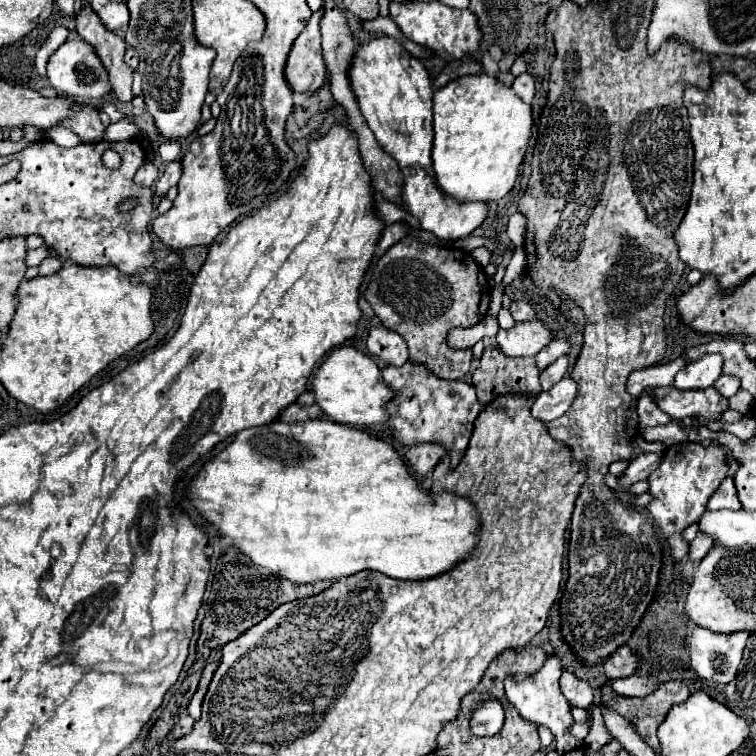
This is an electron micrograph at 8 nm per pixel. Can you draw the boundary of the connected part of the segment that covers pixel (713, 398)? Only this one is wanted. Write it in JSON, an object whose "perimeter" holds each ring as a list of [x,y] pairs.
{"perimeter":[[[662,386],[654,388],[654,398],[658,408],[674,420],[682,420],[686,416],[716,420],[728,410],[728,400],[714,388],[706,388],[706,392],[682,392],[674,386]]]}

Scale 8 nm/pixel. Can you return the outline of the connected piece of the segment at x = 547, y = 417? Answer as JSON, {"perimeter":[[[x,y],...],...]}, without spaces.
{"perimeter":[[[570,376],[562,378],[554,388],[538,394],[538,400],[532,406],[532,416],[542,422],[552,422],[560,418],[570,408],[572,400],[576,398],[576,392],[578,384]]]}

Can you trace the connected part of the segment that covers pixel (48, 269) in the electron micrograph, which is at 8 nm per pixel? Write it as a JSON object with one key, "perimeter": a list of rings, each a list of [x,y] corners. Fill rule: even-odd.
{"perimeter":[[[48,256],[48,258],[44,258],[42,260],[42,264],[40,264],[40,274],[42,276],[50,276],[50,274],[54,274],[54,272],[58,272],[62,268],[62,262],[56,258],[56,256]]]}

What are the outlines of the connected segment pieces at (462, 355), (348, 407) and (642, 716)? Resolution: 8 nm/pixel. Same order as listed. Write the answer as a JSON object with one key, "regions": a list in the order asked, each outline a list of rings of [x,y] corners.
{"regions":[[[[408,236],[378,260],[364,298],[382,324],[406,340],[412,362],[426,364],[436,376],[446,380],[462,380],[468,374],[472,350],[448,348],[446,342],[450,328],[476,326],[490,306],[488,278],[468,252],[436,244],[426,244],[424,250],[418,238]]],[[[352,346],[336,348],[324,360],[312,380],[312,392],[316,396],[316,404],[324,410],[324,414],[340,424],[374,426],[384,424],[390,418],[386,406],[394,398],[394,390],[384,384],[380,366],[368,354]]],[[[678,680],[664,682],[654,694],[650,694],[650,696],[646,696],[646,698],[620,696],[620,694],[614,692],[614,688],[612,688],[608,682],[600,688],[600,692],[602,692],[602,706],[606,706],[606,708],[618,712],[622,718],[626,718],[626,720],[636,728],[638,736],[640,736],[656,754],[660,754],[660,742],[658,742],[658,738],[656,738],[656,728],[664,722],[668,710],[670,710],[674,704],[680,704],[680,702],[684,702],[684,700],[690,696],[690,688],[688,688],[684,682],[678,682]]]]}

